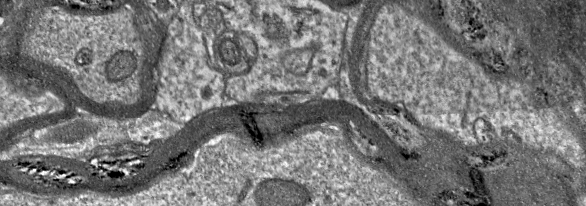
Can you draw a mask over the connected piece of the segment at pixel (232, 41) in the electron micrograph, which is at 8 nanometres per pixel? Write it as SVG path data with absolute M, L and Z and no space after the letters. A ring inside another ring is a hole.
M231 30L223 32L214 44L218 65L227 75L246 73L253 61L246 55L237 33Z

